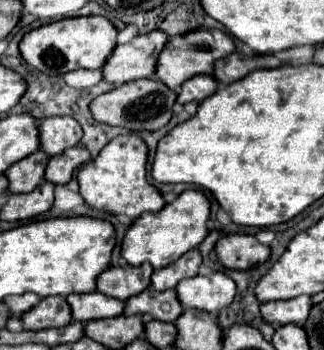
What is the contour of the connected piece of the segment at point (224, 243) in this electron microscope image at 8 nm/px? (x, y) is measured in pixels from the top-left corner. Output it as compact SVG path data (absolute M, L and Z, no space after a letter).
M229 234L219 238L215 252L219 262L233 270L249 270L257 264L263 264L271 256L271 248L259 244L259 240L249 234Z

